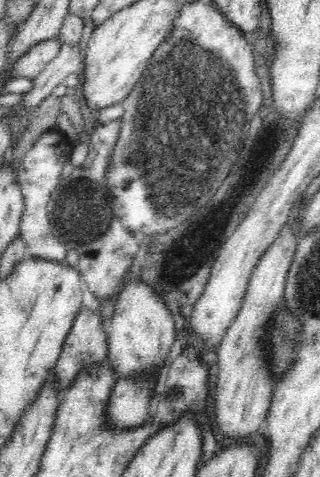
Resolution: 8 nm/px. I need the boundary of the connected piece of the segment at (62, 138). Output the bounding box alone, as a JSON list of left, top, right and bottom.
[17,128,74,264]

